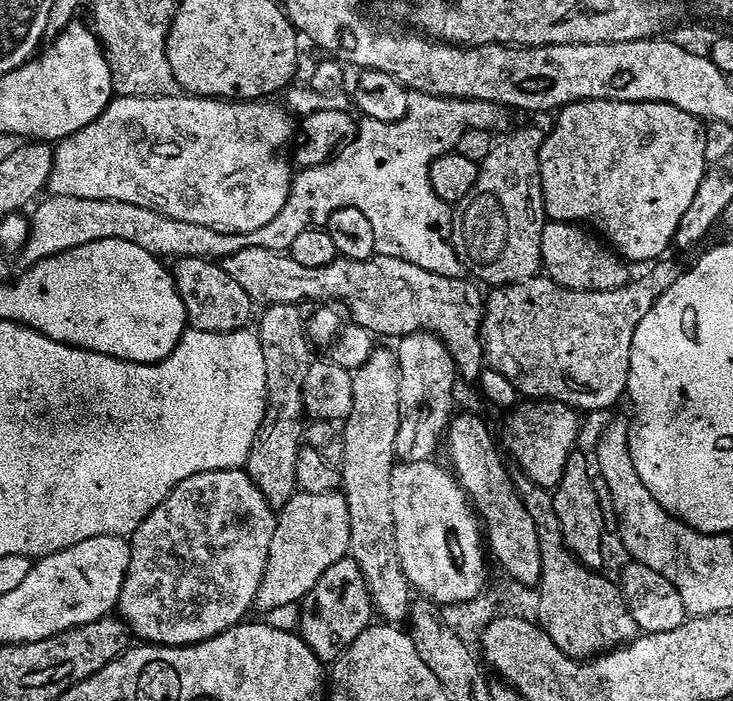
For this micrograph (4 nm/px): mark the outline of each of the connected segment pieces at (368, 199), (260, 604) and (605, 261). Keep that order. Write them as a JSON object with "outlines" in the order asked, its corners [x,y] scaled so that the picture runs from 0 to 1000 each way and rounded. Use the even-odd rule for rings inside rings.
{"outlines":[[[[572,134],[558,136],[555,146],[557,154],[546,173],[521,175],[498,170],[494,175],[497,178],[492,183],[490,178],[479,204],[462,220],[454,221],[446,234],[413,241],[408,247],[411,251],[405,250],[400,255],[398,274],[386,300],[374,311],[374,317],[368,317],[368,322],[357,328],[342,331],[338,337],[315,337],[295,331],[291,325],[281,322],[243,317],[226,311],[220,302],[207,301],[206,297],[190,297],[172,288],[71,280],[61,291],[48,292],[49,304],[41,308],[38,342],[26,357],[25,365],[34,371],[34,378],[42,379],[70,365],[78,365],[101,357],[106,351],[117,351],[123,345],[135,342],[171,342],[194,351],[194,357],[199,357],[206,365],[214,368],[252,365],[250,369],[256,374],[304,374],[321,359],[329,359],[337,354],[362,354],[370,359],[387,362],[394,358],[404,335],[412,334],[427,322],[446,321],[447,312],[462,297],[482,297],[494,300],[494,305],[499,305],[499,317],[505,317],[510,328],[510,345],[517,364],[543,368],[565,379],[576,379],[576,385],[587,385],[599,394],[626,395],[630,378],[622,355],[614,347],[613,332],[608,330],[614,297],[589,274],[589,261],[584,257],[584,247],[596,225],[610,223],[621,213],[634,184],[674,184],[673,181],[682,171],[683,155],[662,143],[607,143],[604,137],[574,137]]],[[[411,700],[397,708],[381,729],[371,772],[363,776],[360,817],[347,863],[348,872],[356,876],[408,863],[416,852],[427,849],[427,839],[445,813],[476,792],[479,738],[473,713],[462,700]]],[[[748,317],[744,321],[744,325],[741,321],[735,327],[737,375],[746,398],[753,399],[763,411],[779,417],[825,417],[851,411],[859,404],[858,378],[806,330],[763,317]]]]}

